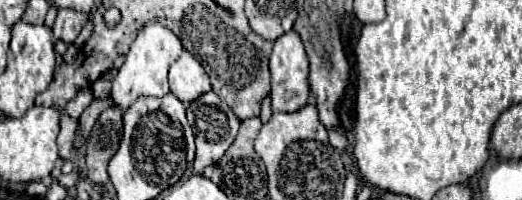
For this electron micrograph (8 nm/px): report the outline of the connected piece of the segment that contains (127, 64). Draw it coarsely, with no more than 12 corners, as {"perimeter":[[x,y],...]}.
{"perimeter":[[144,26],[112,80],[114,104],[164,96],[180,38]]}

